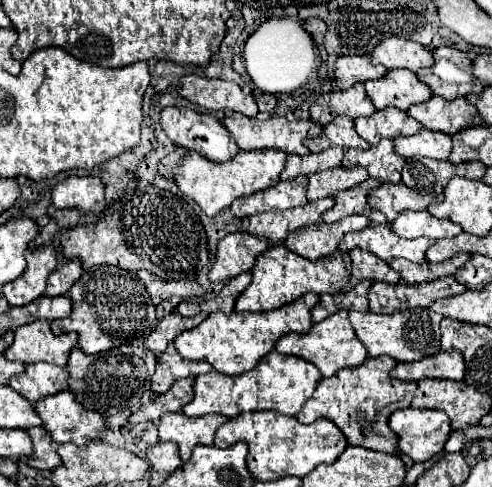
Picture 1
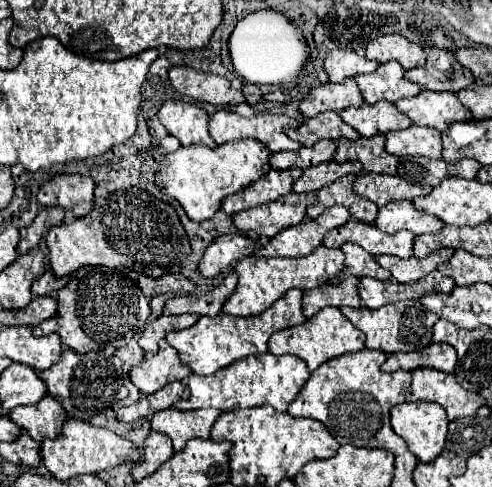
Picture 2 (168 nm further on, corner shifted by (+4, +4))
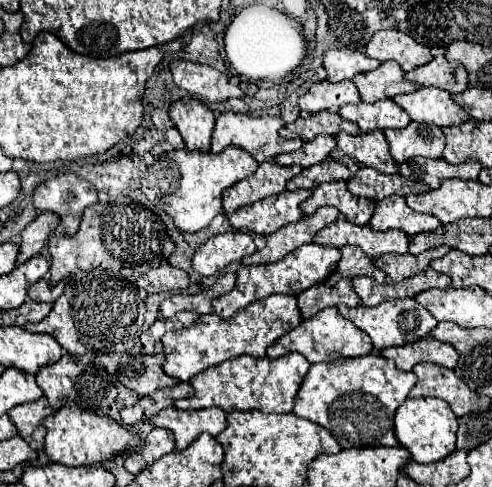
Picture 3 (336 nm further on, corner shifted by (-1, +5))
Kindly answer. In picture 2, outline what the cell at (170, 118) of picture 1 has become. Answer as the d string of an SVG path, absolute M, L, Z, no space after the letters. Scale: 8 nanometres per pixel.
M170 99L158 111L158 119L162 119L162 125L168 129L168 133L178 137L182 145L216 147L208 135L208 113L196 103Z

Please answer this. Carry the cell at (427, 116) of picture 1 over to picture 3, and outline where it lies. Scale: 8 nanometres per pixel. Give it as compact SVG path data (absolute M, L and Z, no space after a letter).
M419 88L413 94L393 98L415 122L431 122L437 126L457 126L469 120L469 114L451 98L447 90Z

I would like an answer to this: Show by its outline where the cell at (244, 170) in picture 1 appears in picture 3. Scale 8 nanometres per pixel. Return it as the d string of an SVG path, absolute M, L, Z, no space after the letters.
M229 146L219 154L195 150L171 150L161 154L143 174L141 190L165 210L183 232L199 232L223 210L223 192L257 170L257 160L239 146Z

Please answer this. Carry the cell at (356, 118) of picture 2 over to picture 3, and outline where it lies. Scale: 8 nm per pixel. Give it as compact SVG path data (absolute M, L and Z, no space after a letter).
M379 100L375 104L347 104L341 106L339 110L341 118L355 122L361 132L371 132L371 130L387 130L387 128L405 128L411 118L397 106L393 100Z

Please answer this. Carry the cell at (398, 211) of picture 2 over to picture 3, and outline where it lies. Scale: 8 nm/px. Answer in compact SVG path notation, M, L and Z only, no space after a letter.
M389 196L377 202L375 214L369 222L373 230L391 230L391 228L401 228L409 236L415 236L419 232L427 230L437 230L441 222L435 216L429 214L419 214L411 210L405 202L403 196Z

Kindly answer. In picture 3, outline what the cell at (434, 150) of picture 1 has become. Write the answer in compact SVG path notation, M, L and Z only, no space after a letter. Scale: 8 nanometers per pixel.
M411 122L401 130L385 130L389 152L397 164L413 158L441 158L445 148L445 136L439 126L427 122Z

